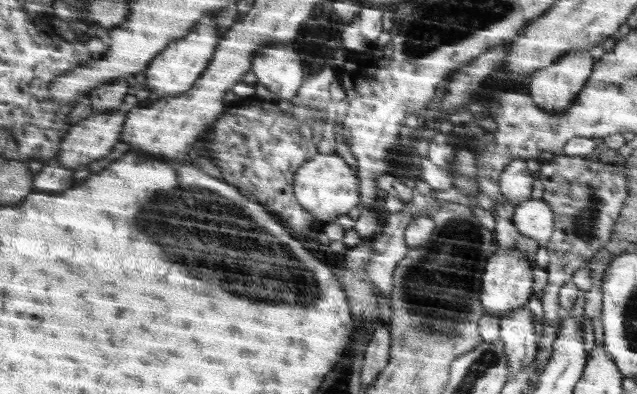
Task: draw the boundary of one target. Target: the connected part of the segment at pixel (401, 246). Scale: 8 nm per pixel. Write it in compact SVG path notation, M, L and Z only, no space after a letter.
M408 209L389 213L386 225L382 226L380 232L369 241L373 248L373 256L365 269L371 281L380 287L380 292L388 300L393 287L394 269L408 251L404 231L416 215L418 214Z

